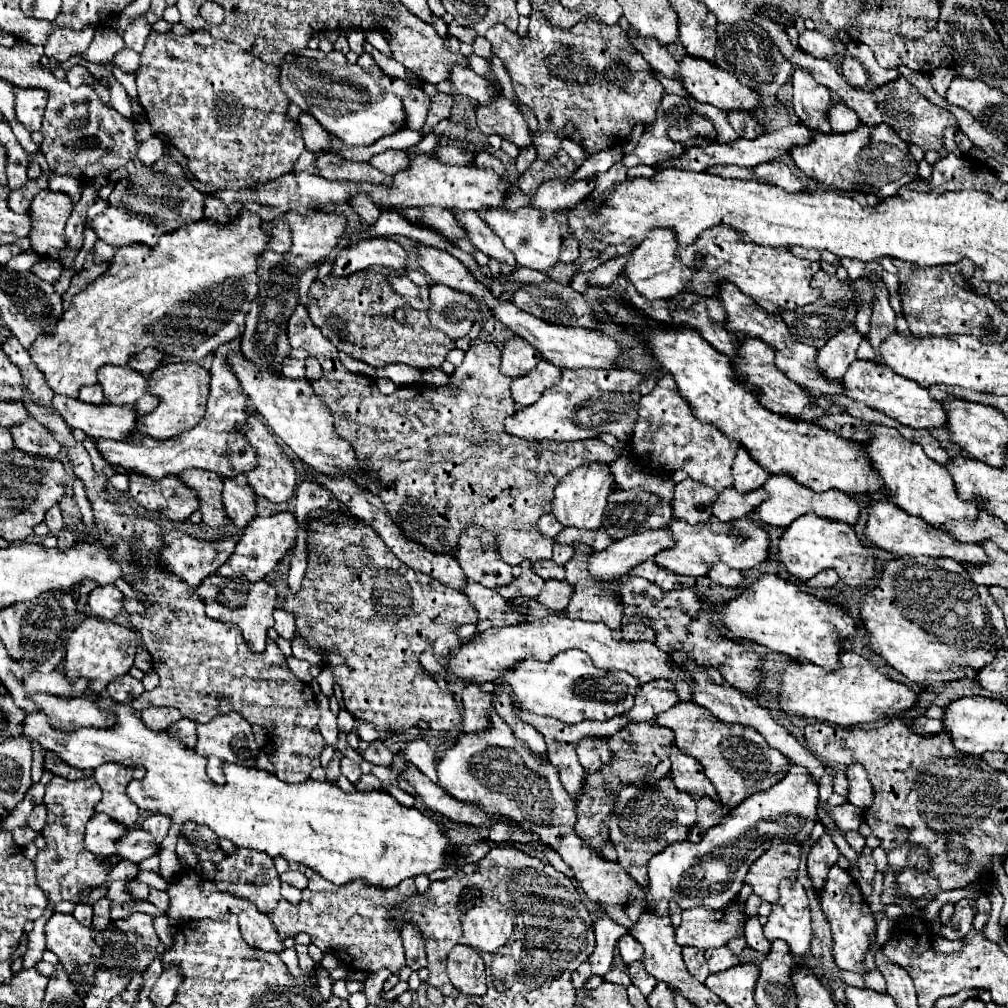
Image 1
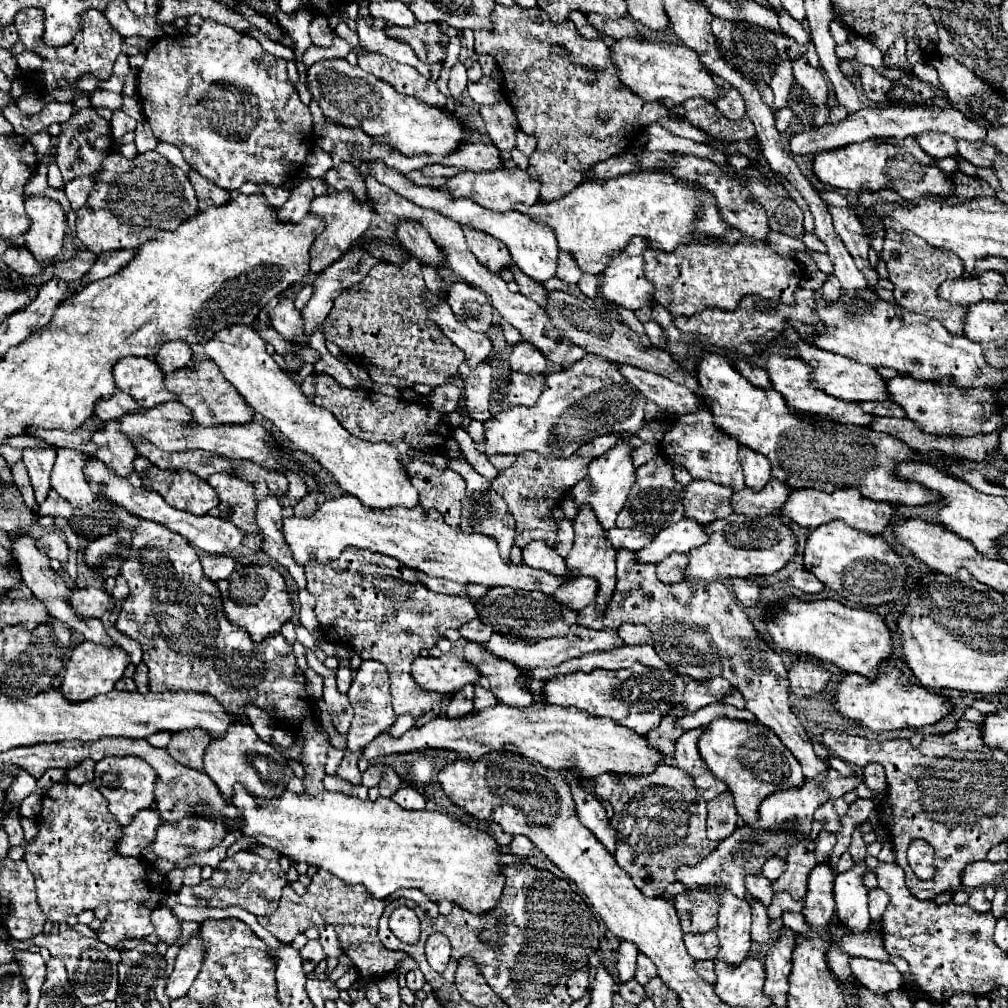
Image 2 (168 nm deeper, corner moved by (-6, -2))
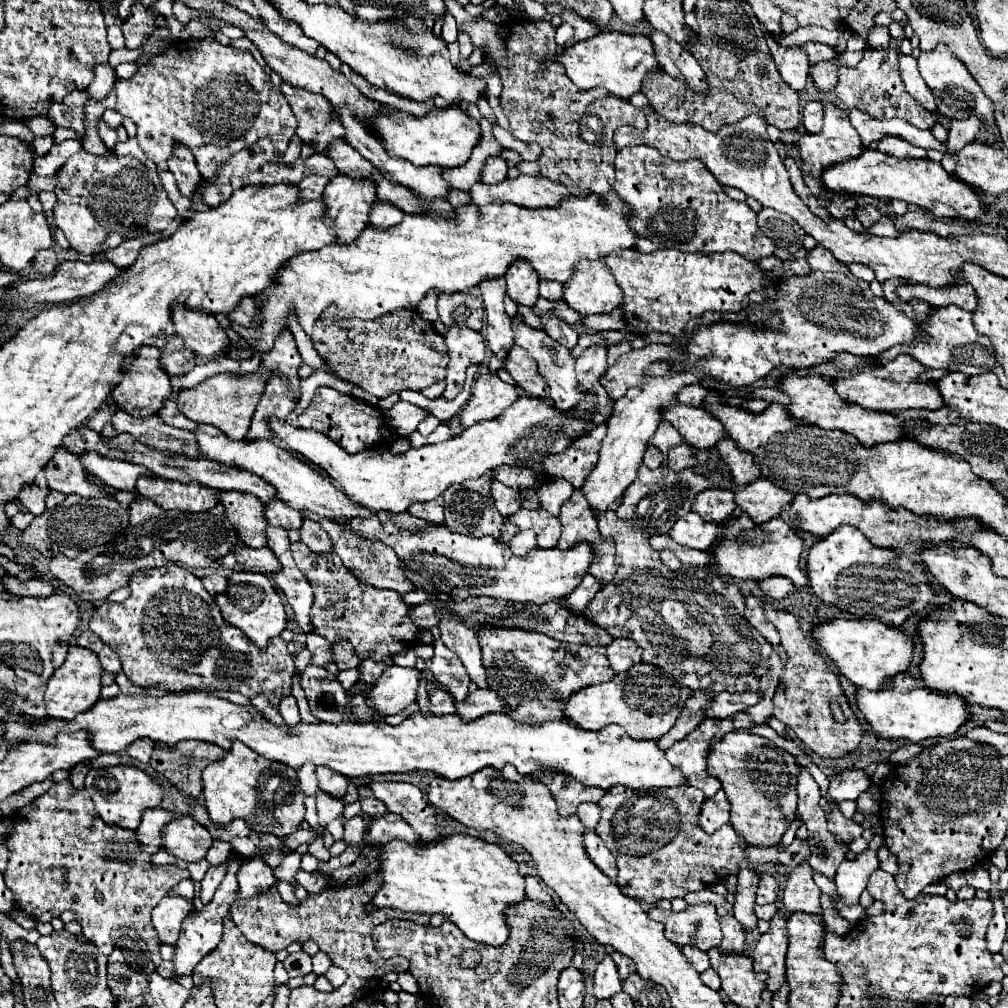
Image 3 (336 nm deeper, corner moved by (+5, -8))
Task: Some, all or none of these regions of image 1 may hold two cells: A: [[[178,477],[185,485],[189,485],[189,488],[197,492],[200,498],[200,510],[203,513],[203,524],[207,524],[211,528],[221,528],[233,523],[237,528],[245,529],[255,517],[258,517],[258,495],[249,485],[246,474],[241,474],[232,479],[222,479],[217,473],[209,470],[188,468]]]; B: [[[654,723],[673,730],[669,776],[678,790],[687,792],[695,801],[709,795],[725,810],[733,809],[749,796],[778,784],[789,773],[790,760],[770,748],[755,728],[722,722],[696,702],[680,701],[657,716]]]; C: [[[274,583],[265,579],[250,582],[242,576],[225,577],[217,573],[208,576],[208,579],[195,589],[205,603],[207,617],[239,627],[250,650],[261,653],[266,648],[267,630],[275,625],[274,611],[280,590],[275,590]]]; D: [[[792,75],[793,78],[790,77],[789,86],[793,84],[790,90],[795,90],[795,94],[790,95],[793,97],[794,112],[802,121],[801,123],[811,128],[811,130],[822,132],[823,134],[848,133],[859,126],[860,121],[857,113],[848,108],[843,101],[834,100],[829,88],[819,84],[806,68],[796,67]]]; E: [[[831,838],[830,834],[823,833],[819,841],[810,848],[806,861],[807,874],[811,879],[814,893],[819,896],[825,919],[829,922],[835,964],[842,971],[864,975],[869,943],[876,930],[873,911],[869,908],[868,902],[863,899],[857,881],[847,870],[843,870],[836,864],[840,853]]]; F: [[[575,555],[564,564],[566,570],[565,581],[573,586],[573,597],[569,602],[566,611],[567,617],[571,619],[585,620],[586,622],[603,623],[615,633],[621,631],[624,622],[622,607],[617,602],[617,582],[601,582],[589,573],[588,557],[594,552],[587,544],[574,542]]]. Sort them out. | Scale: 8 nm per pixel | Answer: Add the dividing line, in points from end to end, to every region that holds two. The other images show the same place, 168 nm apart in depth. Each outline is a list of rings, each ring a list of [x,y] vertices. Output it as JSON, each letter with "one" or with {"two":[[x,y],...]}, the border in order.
{"A":{"two":[[222,479],[223,491],[221,499],[227,516],[232,522]]},"B":{"two":[[674,745],[690,755],[700,765],[704,776],[715,790],[718,800]]},"C":"one","D":{"two":[[833,99],[827,113],[831,132]]},"E":{"two":[[835,864],[828,870],[827,878],[819,895]]},"F":"one"}

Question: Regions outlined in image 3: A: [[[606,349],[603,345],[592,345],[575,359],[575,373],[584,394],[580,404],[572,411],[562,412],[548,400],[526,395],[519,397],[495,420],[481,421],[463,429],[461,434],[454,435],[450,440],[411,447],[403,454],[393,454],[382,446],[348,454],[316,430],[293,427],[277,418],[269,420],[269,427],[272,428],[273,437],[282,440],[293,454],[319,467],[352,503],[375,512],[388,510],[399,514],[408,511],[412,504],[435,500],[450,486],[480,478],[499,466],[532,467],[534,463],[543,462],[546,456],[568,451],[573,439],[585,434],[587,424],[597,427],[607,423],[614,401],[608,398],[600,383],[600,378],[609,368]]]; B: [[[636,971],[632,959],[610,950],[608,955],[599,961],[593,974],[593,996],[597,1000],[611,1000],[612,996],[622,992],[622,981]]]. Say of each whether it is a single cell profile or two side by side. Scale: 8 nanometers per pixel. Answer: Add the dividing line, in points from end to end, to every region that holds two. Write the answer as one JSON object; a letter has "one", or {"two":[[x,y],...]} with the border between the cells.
{"A":"one","B":{"two":[[608,953],[615,964],[617,974],[622,980]]}}

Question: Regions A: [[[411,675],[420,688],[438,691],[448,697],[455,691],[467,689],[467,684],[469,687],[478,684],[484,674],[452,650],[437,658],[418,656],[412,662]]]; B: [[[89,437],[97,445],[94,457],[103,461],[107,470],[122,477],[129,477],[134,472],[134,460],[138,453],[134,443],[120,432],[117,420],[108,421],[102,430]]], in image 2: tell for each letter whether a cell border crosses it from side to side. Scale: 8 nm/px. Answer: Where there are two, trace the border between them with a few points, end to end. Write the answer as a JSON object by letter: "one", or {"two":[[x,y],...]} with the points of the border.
{"A":"one","B":"one"}

